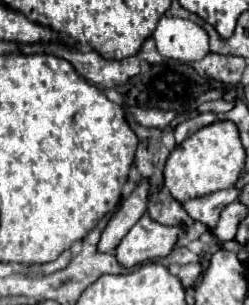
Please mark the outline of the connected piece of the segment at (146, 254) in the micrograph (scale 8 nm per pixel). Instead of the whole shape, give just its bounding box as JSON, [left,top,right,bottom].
[116,214,184,268]

